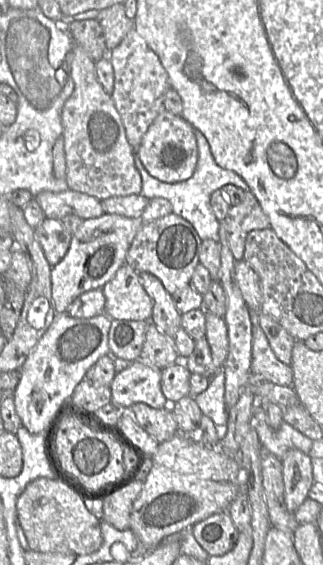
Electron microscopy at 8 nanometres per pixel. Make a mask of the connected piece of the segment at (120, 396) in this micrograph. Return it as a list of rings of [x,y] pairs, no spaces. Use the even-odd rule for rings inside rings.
[[[138,359],[116,373],[109,386],[111,403],[119,408],[130,408],[136,403],[161,409],[169,408],[161,390],[161,370]]]

